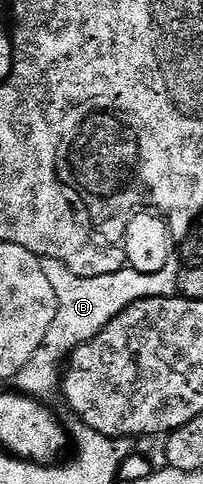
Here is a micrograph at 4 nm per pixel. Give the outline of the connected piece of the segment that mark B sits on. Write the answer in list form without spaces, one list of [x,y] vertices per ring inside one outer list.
[[[171,258],[156,274],[140,274],[129,266],[121,268],[116,274],[104,274],[96,278],[84,278],[72,274],[62,264],[51,263],[46,268],[48,282],[52,282],[52,290],[56,290],[58,309],[56,318],[36,354],[20,370],[16,377],[16,388],[19,393],[32,396],[35,400],[49,401],[53,392],[60,388],[60,369],[64,361],[81,344],[96,338],[112,318],[116,318],[128,306],[141,300],[157,296],[173,296],[178,291],[178,273],[180,264]]]

